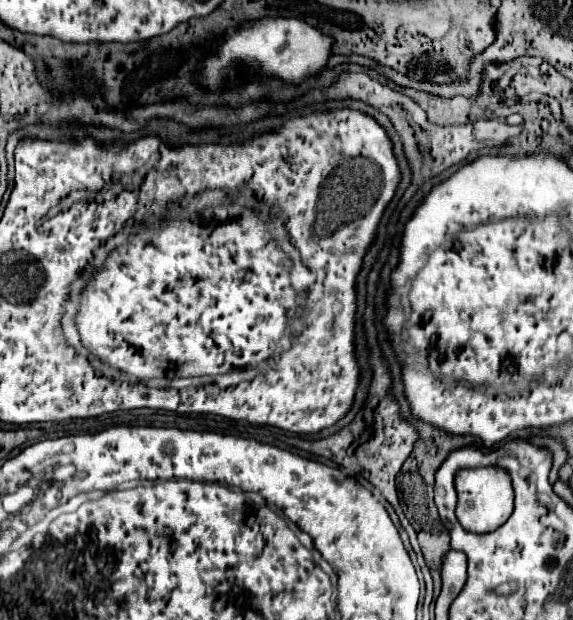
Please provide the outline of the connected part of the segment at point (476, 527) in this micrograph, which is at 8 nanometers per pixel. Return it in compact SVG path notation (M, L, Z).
M479 466L479 468L463 468L455 476L457 490L457 520L469 532L491 532L499 528L513 512L513 488L507 470L501 466Z

